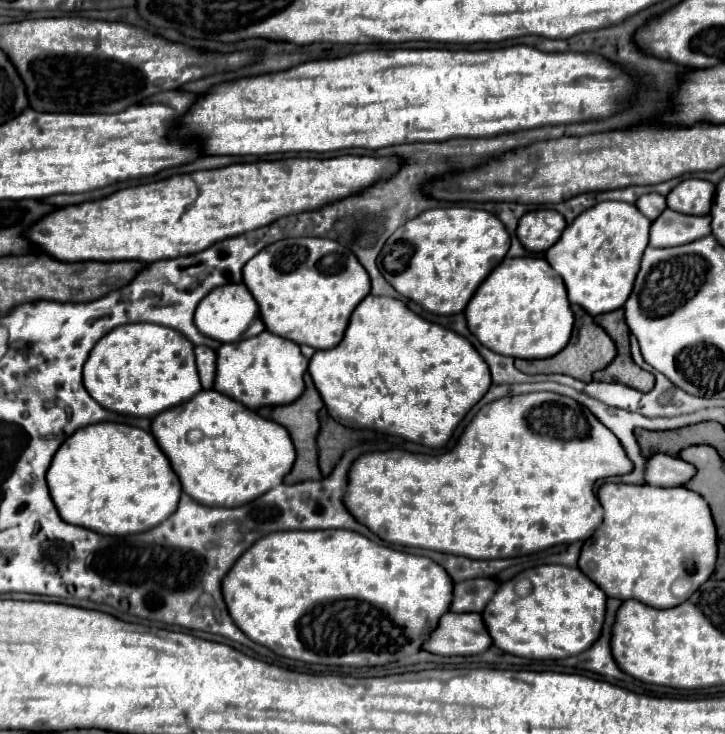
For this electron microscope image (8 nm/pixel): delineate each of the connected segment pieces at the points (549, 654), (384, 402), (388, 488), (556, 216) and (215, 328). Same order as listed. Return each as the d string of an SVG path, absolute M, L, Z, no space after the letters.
M540 565L502 583L482 617L498 649L526 659L564 659L596 643L606 617L606 599L580 569Z
M368 295L360 301L340 345L316 351L310 359L308 371L326 403L328 413L338 423L352 429L374 429L430 449L442 449L450 441L460 421L492 385L488 365L466 337L422 319L398 299L376 295Z
M526 393L526 395L512 395L512 397L502 397L498 401L492 401L484 405L472 423L464 429L460 435L456 447L448 453L442 455L422 455L422 453L408 453L402 449L392 449L392 451L374 451L374 453L364 453L352 463L350 477L348 477L348 487L344 493L344 503L348 511L352 511L354 519L364 523L372 533L376 533L382 541L394 543L394 545L406 545L406 547L420 547L420 549L432 549L440 553L452 553L452 555L462 555L470 559L504 559L504 557L520 557L520 555L530 555L544 551L554 545L570 545L576 541L586 541L590 539L602 521L602 507L600 501L596 499L594 493L594 483L598 479L608 479L616 475L628 475L632 471L632 461L628 455L624 455L624 447L620 447L620 441L588 407L582 403L574 401L572 397L564 397L558 393Z
M538 209L526 213L516 229L516 235L526 251L548 251L566 229L566 219L554 209Z
M230 283L230 285L222 285L212 289L196 307L194 313L194 323L198 327L198 331L206 337L212 337L220 343L232 343L232 341L240 341L240 339L250 339L260 335L266 327L264 321L260 319L256 301L252 299L250 291L244 287L244 283Z

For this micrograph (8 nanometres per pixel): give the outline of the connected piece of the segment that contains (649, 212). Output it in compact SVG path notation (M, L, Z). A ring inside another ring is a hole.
M648 193L648 195L642 195L638 201L636 201L636 207L650 219L654 221L664 209L666 209L666 199L658 193Z

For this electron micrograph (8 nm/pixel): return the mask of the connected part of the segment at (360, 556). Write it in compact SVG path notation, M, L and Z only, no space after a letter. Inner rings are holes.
M332 529L332 531L278 531L272 535L266 535L264 539L258 539L240 559L238 563L228 571L228 575L222 581L222 593L224 601L228 605L228 611L234 619L234 623L260 645L272 649L276 655L298 659L304 663L316 663L316 665L336 665L336 667L376 667L376 665L388 665L394 661L400 661L404 657L410 657L422 649L422 645L430 639L432 631L438 627L438 621L444 613L448 613L448 599L452 597L452 577L448 571L438 565L436 561L404 551L390 549L386 545L374 543L368 537L344 531L344 529Z

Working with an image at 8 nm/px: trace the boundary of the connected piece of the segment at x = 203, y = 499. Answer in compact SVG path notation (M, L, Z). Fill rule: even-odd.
M202 389L190 401L156 415L150 429L160 449L168 455L184 493L206 507L240 507L254 501L256 497L264 495L264 491L280 485L296 461L294 443L282 425L262 419L242 403L226 399L226 395L218 395L214 389Z

